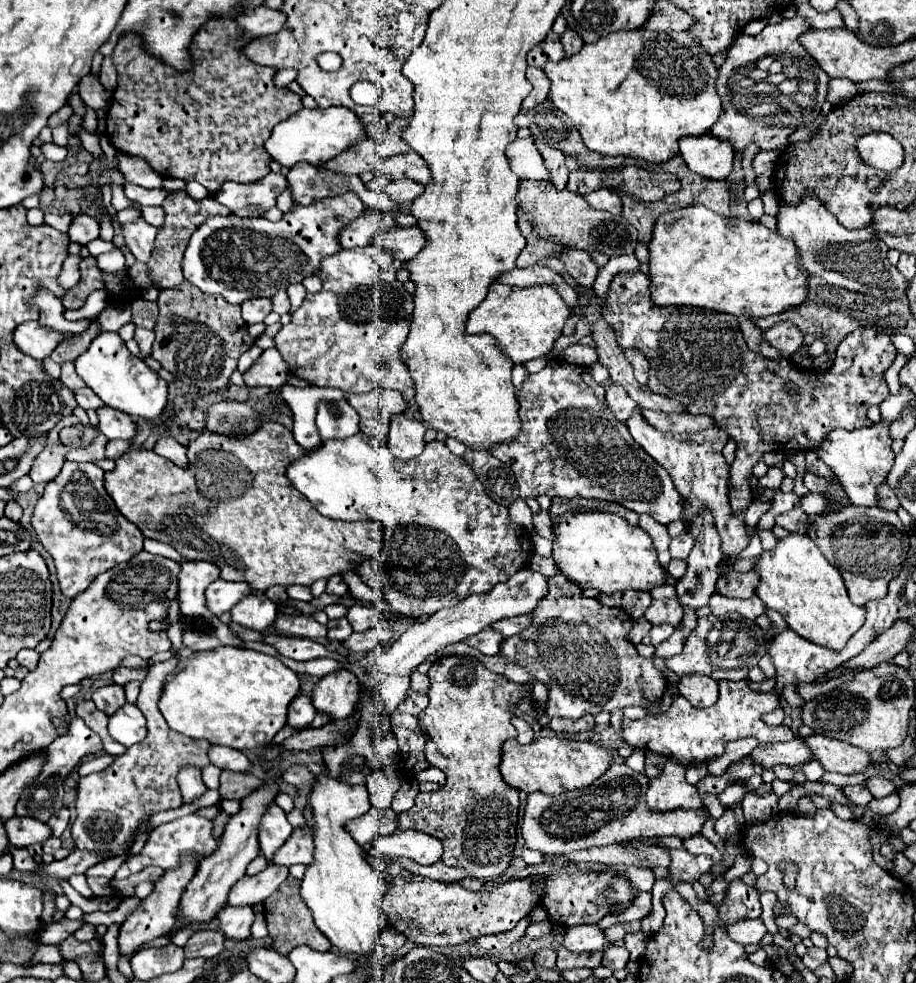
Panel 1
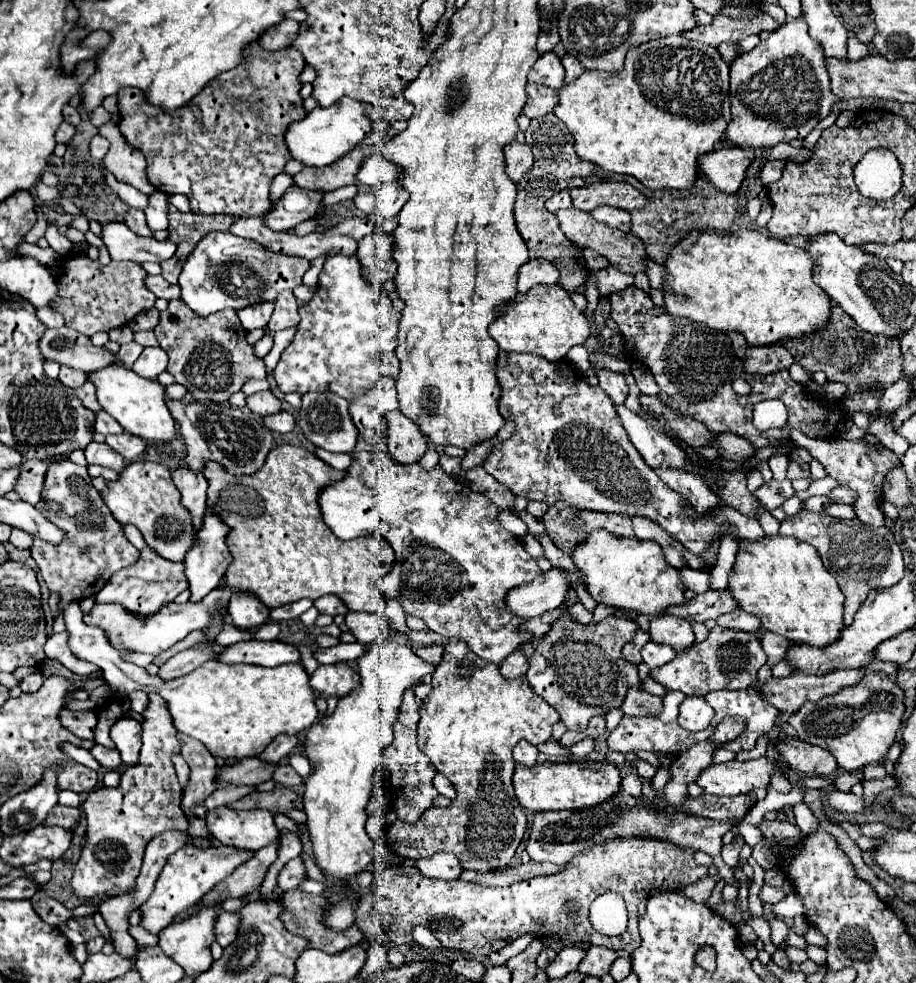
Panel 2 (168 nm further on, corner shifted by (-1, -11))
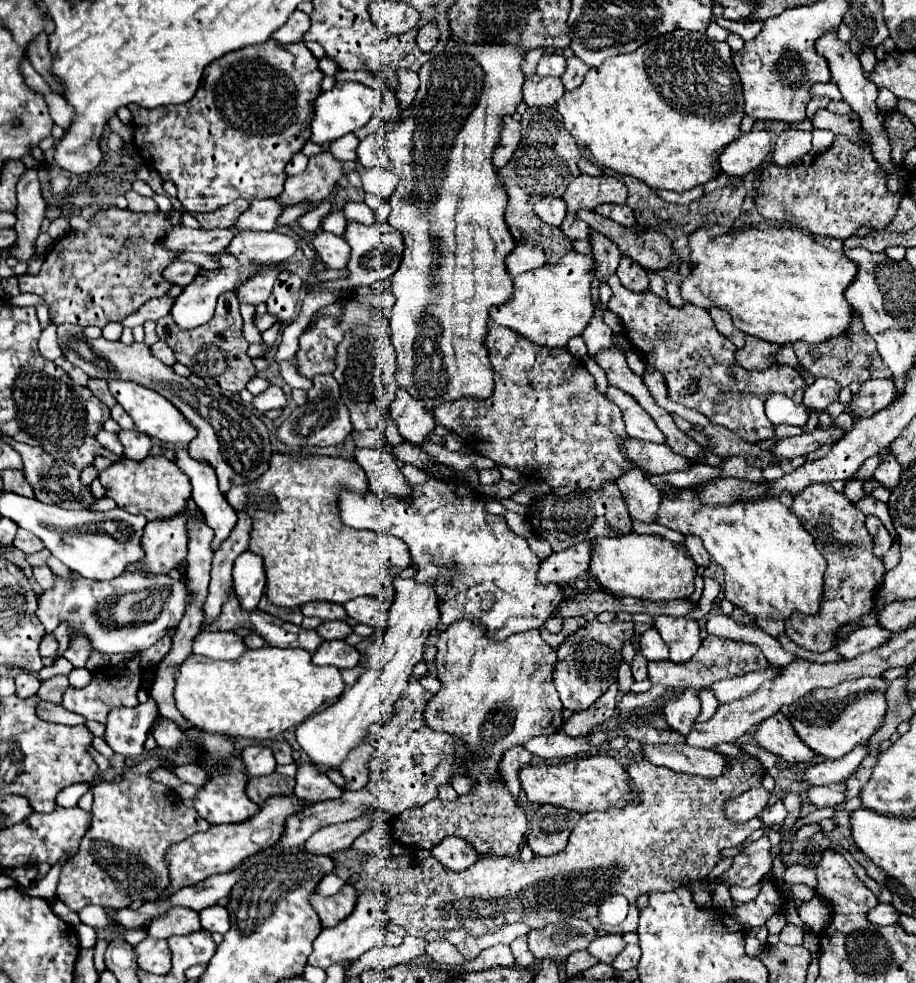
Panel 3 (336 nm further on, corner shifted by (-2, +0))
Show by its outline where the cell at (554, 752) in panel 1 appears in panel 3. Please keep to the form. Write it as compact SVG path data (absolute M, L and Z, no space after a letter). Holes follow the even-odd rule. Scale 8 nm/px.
M597 755L585 759L573 759L559 765L527 765L519 773L521 787L531 803L539 805L555 805L577 811L581 815L589 811L607 811L607 809L621 809L629 803L639 803L639 795L629 779L629 773L623 769L619 761L613 757Z

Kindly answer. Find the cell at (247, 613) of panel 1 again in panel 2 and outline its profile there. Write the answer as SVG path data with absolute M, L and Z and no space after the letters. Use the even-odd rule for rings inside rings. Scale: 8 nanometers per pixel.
M234 594L228 604L228 616L240 630L256 630L270 622L270 608L250 594Z

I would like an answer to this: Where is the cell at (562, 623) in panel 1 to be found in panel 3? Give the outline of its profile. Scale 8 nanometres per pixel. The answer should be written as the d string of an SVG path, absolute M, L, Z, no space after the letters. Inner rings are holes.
M587 621L581 629L577 629L573 635L569 635L561 645L559 645L559 661L553 673L553 683L555 689L561 697L561 703L565 709L571 711L583 711L589 709L607 689L609 685L617 679L617 667L621 663L619 651L625 639L633 637L633 623L623 623L623 621L609 621L609 623L599 623L599 621Z

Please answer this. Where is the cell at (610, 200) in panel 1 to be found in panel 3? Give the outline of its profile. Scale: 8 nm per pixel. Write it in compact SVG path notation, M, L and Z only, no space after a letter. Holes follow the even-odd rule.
M601 205L595 209L595 213L607 217L607 219L613 219L625 227L635 225L635 215L627 205Z

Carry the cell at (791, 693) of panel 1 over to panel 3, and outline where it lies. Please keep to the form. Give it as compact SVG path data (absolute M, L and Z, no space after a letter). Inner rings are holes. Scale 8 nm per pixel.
M779 667L773 669L765 669L765 671L755 671L755 673L747 673L735 679L725 679L725 681L717 681L705 689L713 691L713 695L717 695L719 705L731 703L735 699L743 699L747 695L751 695L763 681L775 679L779 673Z

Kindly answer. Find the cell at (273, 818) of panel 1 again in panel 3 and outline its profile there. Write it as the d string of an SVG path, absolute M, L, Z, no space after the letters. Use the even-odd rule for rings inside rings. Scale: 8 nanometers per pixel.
M189 727L185 731L185 739L193 741L199 747L197 765L203 769L207 767L207 771L209 771L207 783L201 785L199 793L193 797L193 805L195 805L197 813L201 817L205 817L205 821L209 821L211 825L241 823L241 821L249 819L251 815L255 815L259 807L255 803L251 803L249 797L245 795L245 783L247 783L249 775L245 775L245 765L241 763L241 753L235 747L235 739L229 735L217 735L217 733L209 735L197 727Z

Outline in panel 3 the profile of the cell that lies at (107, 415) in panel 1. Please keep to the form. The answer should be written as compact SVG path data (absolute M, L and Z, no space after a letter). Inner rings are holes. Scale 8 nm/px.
M119 431L119 441L125 447L123 457L133 459L133 461L145 459L153 447L151 437L147 437L145 433L139 433L139 431Z

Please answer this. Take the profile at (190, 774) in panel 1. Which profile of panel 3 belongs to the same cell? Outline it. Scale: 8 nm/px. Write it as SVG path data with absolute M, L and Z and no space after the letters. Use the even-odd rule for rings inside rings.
M163 715L157 719L157 723L151 729L151 735L155 737L157 745L163 749L175 749L181 743L183 731L181 727L177 727L177 723L173 723L171 719L165 719Z

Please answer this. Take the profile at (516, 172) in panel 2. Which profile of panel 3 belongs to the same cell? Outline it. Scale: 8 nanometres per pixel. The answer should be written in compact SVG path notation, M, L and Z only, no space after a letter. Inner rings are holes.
M505 115L503 117L503 129L501 129L501 137L499 137L499 143L493 151L493 165L499 169L503 167L515 153L517 145L519 145L519 139L521 139L521 125L519 121L515 121L511 115Z

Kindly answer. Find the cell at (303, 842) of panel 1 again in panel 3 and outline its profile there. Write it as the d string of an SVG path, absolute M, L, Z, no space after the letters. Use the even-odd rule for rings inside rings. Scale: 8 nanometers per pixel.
M213 905L213 907L205 907L201 913L201 927L205 931L217 931L217 933L227 933L229 931L229 913L225 911L225 907L221 905Z

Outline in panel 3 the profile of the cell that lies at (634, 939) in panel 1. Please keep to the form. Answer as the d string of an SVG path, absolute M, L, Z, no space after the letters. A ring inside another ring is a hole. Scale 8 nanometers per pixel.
M755 755L747 759L727 759L729 771L717 779L675 773L651 765L645 759L629 765L627 773L643 801L617 811L609 809L605 813L595 811L583 815L571 831L565 851L557 855L533 857L527 863L511 857L481 857L461 873L441 867L433 857L371 857L365 867L367 887L389 895L387 913L391 923L403 925L413 937L425 937L431 929L451 931L459 927L481 937L497 931L503 923L523 921L531 929L541 929L569 917L585 919L595 929L605 929L613 935L637 931L639 915L635 899L639 895L675 891L705 877L721 861L723 849L741 845L761 827L757 819L747 823L727 821L725 803L759 787L765 769ZM521 891L525 891L525 899L519 897ZM613 893L629 897L631 907L623 925L607 927L597 919L597 911Z

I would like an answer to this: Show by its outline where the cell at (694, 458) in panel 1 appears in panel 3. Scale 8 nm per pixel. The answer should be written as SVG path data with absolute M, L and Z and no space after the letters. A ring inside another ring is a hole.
M609 385L605 391L607 399L611 399L623 413L625 421L625 431L633 439L641 441L651 441L651 443L665 443L665 435L657 429L653 419L649 419L649 413L631 397L625 395L625 391Z

